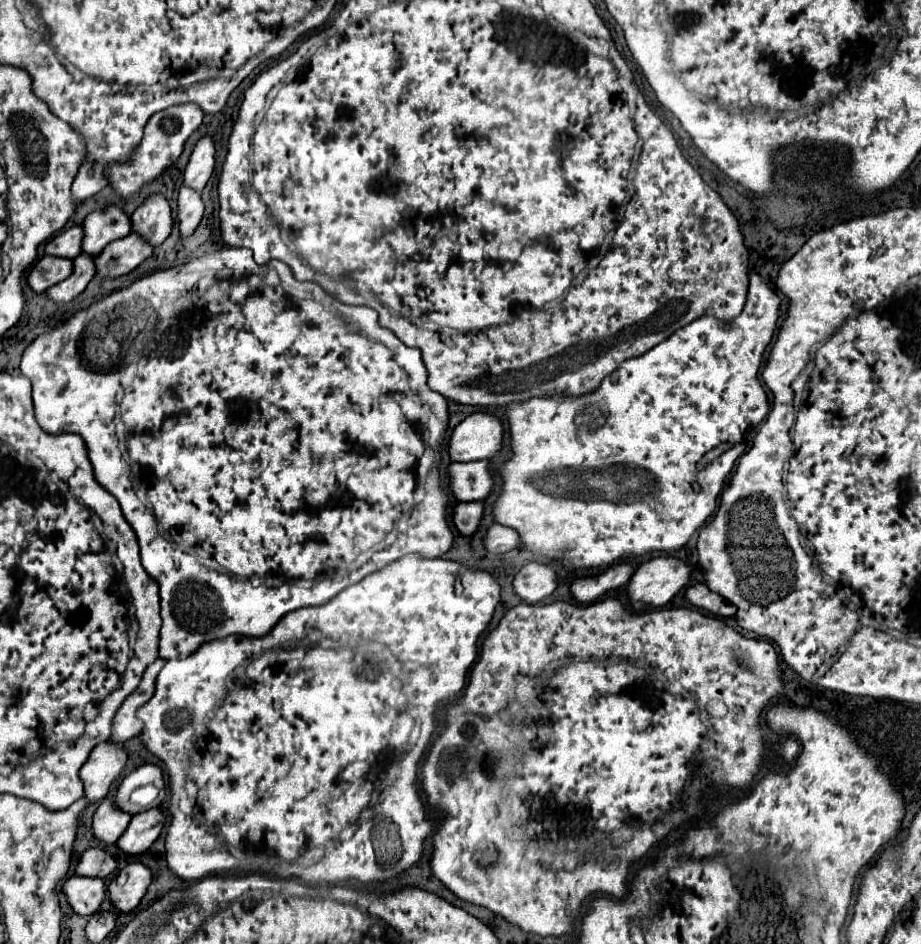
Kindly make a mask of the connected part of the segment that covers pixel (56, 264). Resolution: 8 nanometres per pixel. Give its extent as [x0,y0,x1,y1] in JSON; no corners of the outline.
[29,256,73,294]

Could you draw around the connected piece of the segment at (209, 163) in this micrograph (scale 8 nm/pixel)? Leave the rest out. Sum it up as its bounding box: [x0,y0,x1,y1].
[185,134,215,190]

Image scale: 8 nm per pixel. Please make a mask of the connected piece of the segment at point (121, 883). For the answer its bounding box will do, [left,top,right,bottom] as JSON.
[109,862,153,912]

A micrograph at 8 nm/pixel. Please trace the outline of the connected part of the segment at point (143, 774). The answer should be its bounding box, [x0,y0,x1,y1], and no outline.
[115,764,165,814]

